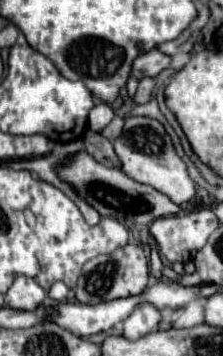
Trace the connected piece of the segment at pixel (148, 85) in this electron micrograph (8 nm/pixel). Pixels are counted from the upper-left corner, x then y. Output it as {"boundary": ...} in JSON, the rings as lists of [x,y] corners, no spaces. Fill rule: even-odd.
{"boundary":[[[150,77],[142,79],[140,85],[138,85],[138,91],[136,91],[136,95],[134,95],[134,103],[138,103],[138,105],[140,105],[140,103],[146,103],[146,101],[150,99],[152,89],[154,89],[154,79],[150,79]]]}

